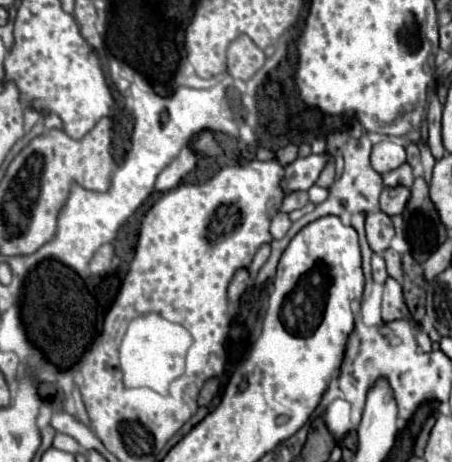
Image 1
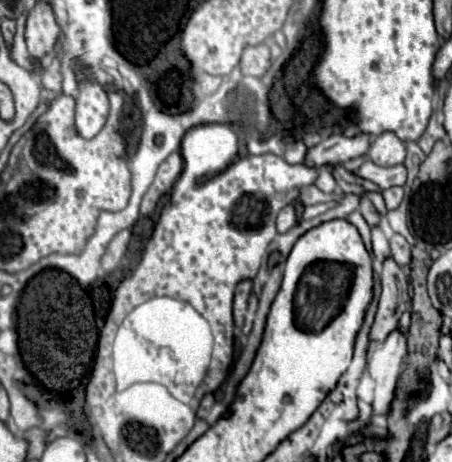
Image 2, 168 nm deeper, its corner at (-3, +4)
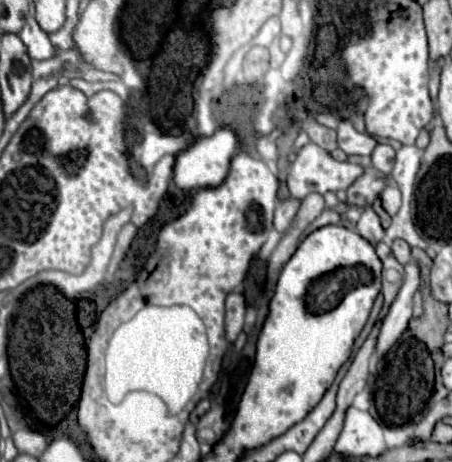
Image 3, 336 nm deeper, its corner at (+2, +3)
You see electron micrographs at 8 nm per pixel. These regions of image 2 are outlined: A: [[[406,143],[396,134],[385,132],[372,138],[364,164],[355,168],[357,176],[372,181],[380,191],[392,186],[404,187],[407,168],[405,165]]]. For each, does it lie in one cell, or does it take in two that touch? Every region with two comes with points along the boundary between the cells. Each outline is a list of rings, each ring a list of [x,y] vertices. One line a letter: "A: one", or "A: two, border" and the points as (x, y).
A: two, border (365, 158), (369, 158), (382, 166), (404, 163)

